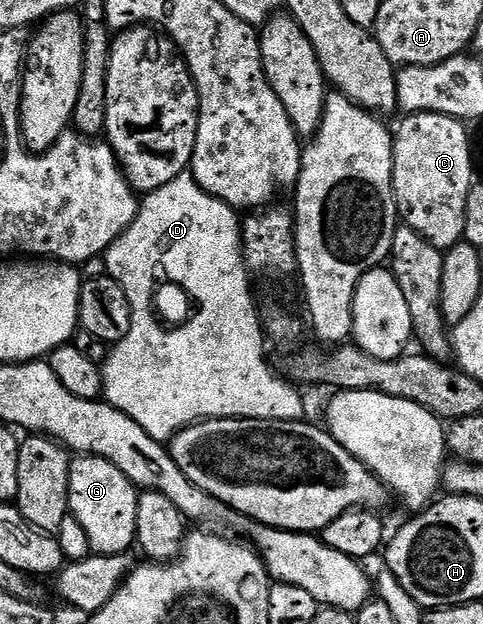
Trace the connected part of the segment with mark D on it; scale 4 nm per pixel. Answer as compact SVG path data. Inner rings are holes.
M190 172L177 175L177 179L140 200L133 223L107 249L105 260L106 276L121 283L133 311L129 335L113 346L101 366L103 397L108 405L125 411L153 439L164 443L185 426L210 417L304 420L302 392L290 380L278 381L263 354L265 334L251 294L252 278L243 260L240 214L206 193Z

